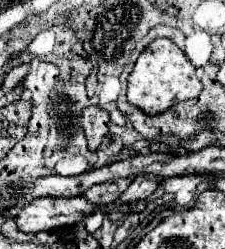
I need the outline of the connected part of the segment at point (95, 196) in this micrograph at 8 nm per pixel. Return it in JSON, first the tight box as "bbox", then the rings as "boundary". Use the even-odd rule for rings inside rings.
{"bbox":[84,177,132,207],"boundary":[[[124,177],[124,179],[120,179],[120,181],[106,181],[104,185],[94,185],[94,187],[88,189],[84,195],[86,195],[92,203],[96,203],[96,205],[100,205],[100,207],[106,207],[106,205],[110,205],[120,193],[124,193],[124,189],[126,189],[130,183],[132,183],[130,177]]]}

